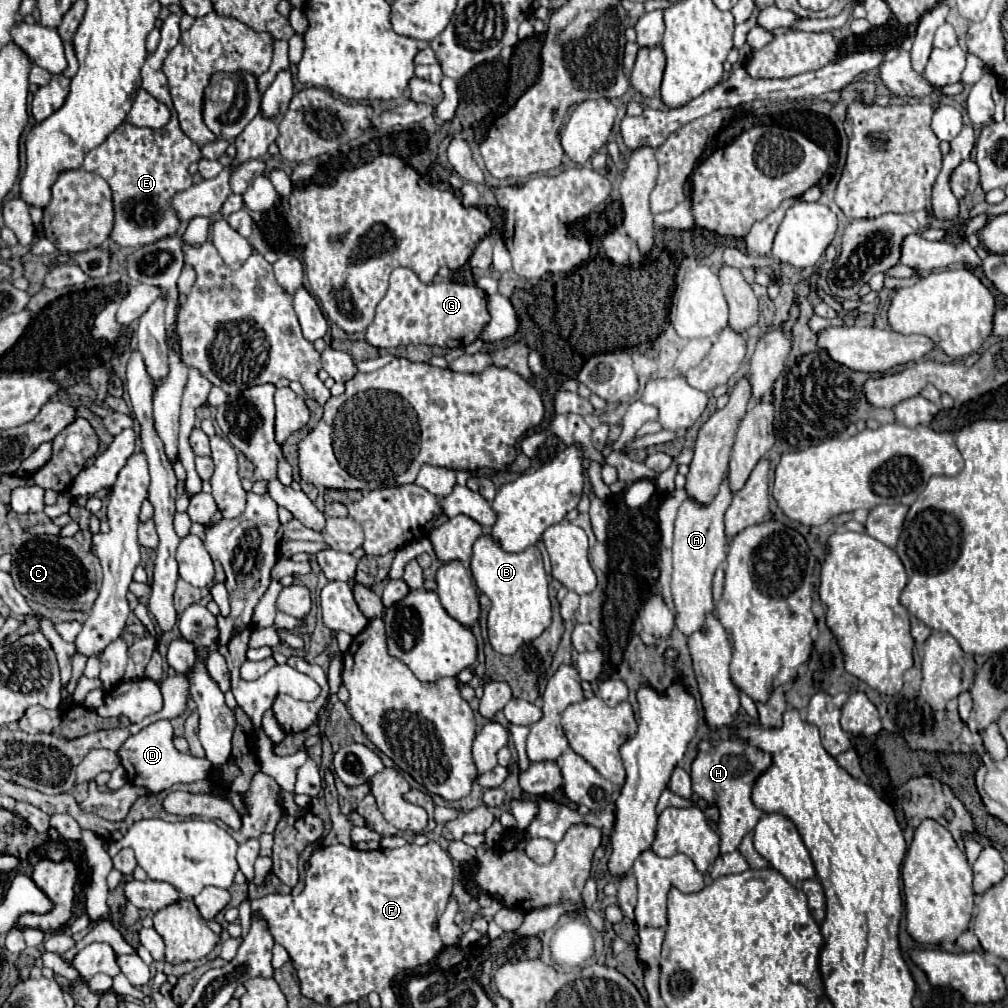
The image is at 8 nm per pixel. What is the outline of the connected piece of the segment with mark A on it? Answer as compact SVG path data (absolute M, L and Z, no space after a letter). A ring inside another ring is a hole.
M726 476L720 484L718 494L710 504L700 504L692 496L688 496L678 508L674 522L674 546L672 546L672 596L678 610L676 626L686 636L702 628L706 612L714 610L712 578L718 564L726 560L728 540L724 532L724 512L728 510L732 498L734 492L730 490L730 482Z

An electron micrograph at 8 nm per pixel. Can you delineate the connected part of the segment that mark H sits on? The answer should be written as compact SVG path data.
M702 740L698 744L698 754L692 760L692 790L706 800L706 804L718 808L718 834L722 838L720 842L720 854L734 852L740 844L740 840L750 832L760 816L764 814L758 810L750 796L754 788L754 780L772 764L770 754L760 752L758 748L740 742L740 740Z

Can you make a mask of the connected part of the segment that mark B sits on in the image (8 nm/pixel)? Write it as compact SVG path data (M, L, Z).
M490 534L480 536L474 542L470 570L472 570L472 576L474 576L478 590L484 592L492 602L492 608L488 614L488 638L490 638L490 644L496 652L514 654L524 642L538 638L550 626L552 608L550 608L550 598L548 598L548 580L546 580L546 572L544 572L544 564L542 564L542 554L536 546L530 546L522 552L504 552L500 548L500 544Z

